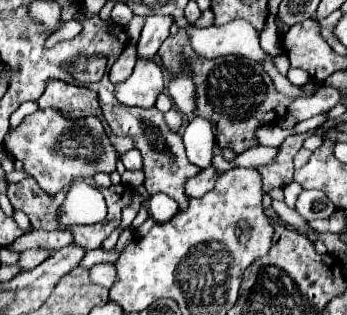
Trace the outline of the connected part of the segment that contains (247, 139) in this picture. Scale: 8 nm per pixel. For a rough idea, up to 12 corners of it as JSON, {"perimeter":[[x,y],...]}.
{"perimeter":[[185,31],[159,55],[169,75],[187,55],[197,115],[221,147],[255,147],[255,129],[277,123],[275,91],[257,61],[197,57]]}

